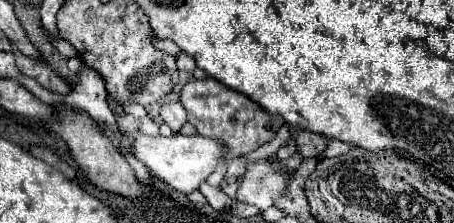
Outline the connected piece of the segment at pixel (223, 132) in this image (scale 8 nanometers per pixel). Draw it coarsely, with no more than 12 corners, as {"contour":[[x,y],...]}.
{"contour":[[208,77],[182,87],[188,121],[232,155],[274,139],[282,117]]}

